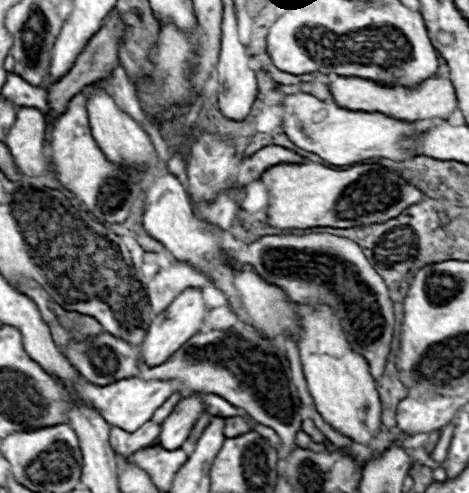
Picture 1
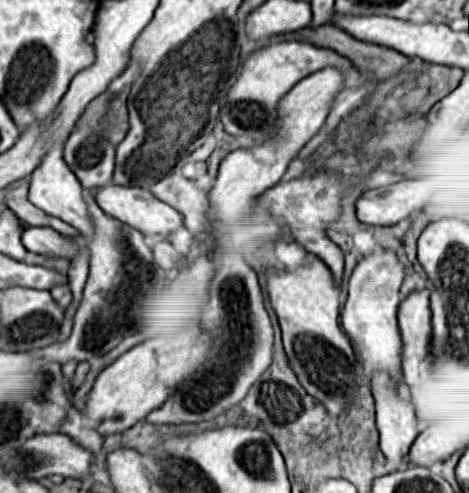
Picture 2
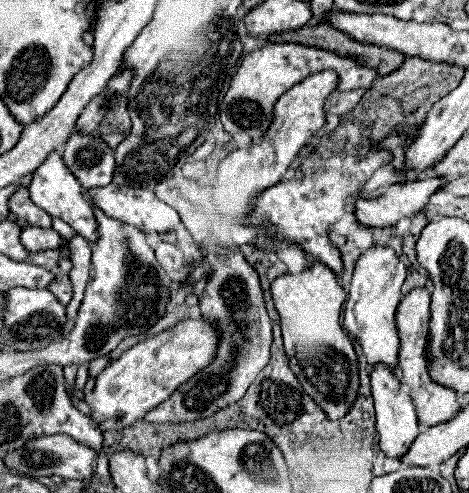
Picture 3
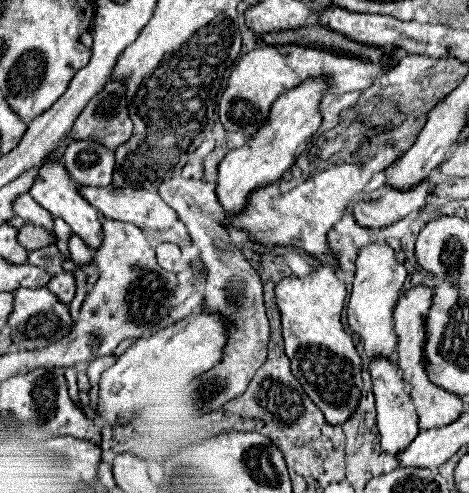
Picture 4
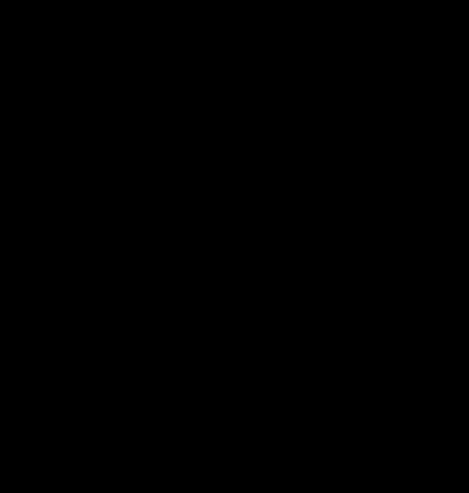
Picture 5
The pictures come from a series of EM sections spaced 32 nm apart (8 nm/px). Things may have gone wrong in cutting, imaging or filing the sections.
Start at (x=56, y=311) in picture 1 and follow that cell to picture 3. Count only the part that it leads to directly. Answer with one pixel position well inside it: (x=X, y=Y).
(x=107, y=115)

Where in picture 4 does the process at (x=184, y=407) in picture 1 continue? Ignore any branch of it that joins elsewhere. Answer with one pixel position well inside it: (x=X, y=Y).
(x=33, y=238)

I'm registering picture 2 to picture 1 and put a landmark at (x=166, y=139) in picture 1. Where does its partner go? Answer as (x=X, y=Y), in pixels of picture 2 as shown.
(x=319, y=151)

